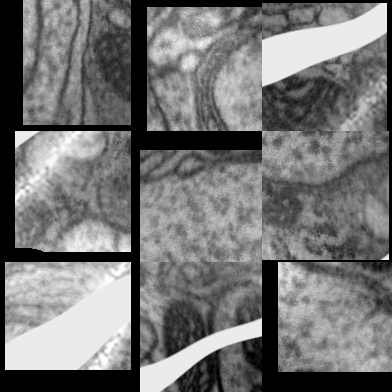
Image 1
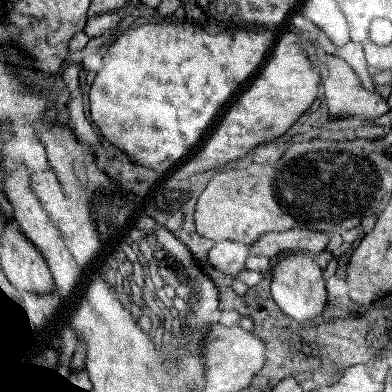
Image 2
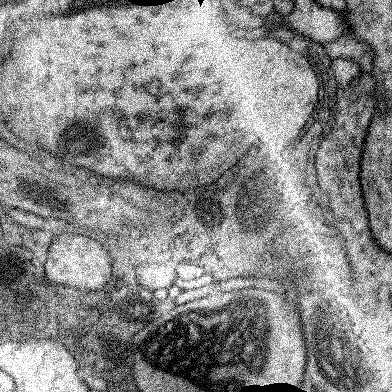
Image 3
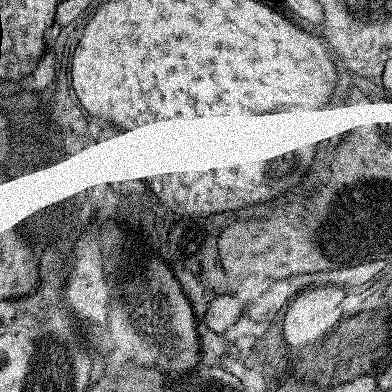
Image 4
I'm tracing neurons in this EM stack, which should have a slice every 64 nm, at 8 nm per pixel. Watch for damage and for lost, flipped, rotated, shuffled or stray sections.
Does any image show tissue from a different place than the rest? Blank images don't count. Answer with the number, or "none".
none

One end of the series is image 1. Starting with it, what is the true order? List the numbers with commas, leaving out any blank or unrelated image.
1, 3, 4, 2

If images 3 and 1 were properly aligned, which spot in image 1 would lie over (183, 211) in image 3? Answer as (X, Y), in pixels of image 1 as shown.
(316, 203)

